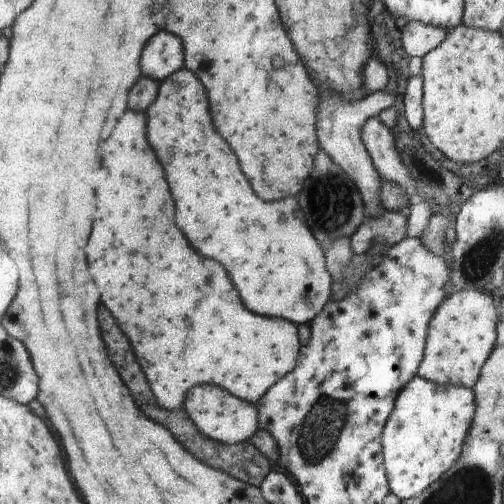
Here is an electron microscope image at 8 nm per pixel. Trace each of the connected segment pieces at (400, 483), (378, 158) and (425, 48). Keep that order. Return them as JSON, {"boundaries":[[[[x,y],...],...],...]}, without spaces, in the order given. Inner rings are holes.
{"boundaries":[[[[417,374],[403,388],[382,434],[384,466],[391,491],[400,500],[422,495],[450,470],[461,454],[475,410],[474,391],[465,386],[441,385]]],[[[372,117],[363,124],[362,137],[379,175],[399,185],[409,202],[409,198],[417,193],[416,181],[397,153],[391,130],[378,117]]],[[[408,21],[402,29],[402,44],[409,57],[423,58],[447,38],[446,30],[418,21]]]]}

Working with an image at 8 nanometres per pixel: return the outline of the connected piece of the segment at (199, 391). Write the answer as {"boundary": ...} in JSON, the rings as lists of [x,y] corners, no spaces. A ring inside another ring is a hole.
{"boundary":[[[218,385],[194,387],[188,395],[186,410],[195,420],[200,431],[223,443],[240,444],[248,442],[251,436],[260,429],[256,405],[233,395],[228,389]]]}

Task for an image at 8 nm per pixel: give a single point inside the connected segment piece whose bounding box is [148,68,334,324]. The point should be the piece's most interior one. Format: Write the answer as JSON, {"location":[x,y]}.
{"location":[267,247]}

